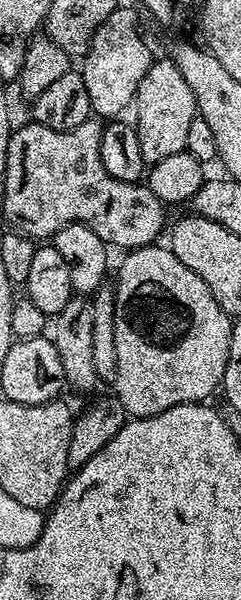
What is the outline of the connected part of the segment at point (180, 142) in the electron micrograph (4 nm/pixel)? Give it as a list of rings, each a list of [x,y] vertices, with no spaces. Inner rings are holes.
[[[170,59],[153,60],[146,71],[142,83],[138,83],[138,91],[134,102],[136,109],[136,134],[138,147],[142,147],[142,159],[145,166],[157,165],[170,155],[178,155],[186,150],[186,135],[190,123],[196,118],[196,100],[194,91],[186,79],[182,79],[182,71]]]

